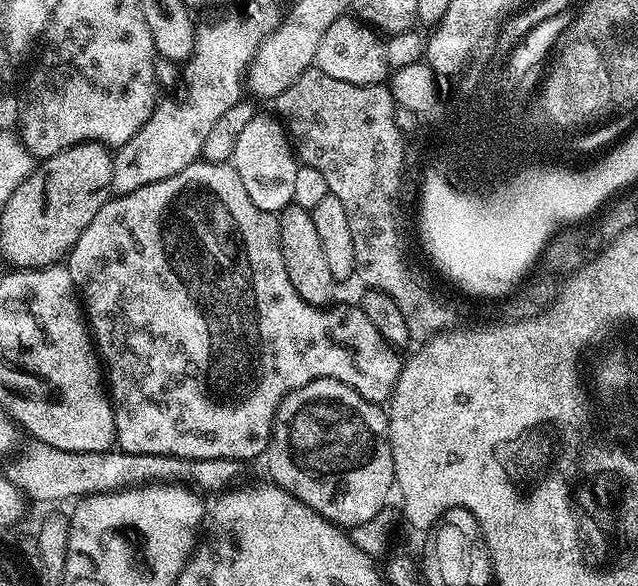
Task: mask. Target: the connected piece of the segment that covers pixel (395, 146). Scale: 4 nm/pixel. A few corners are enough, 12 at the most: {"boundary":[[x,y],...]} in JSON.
{"boundary":[[317,68],[274,98],[353,235],[355,277],[399,302],[403,141],[386,84]]}

